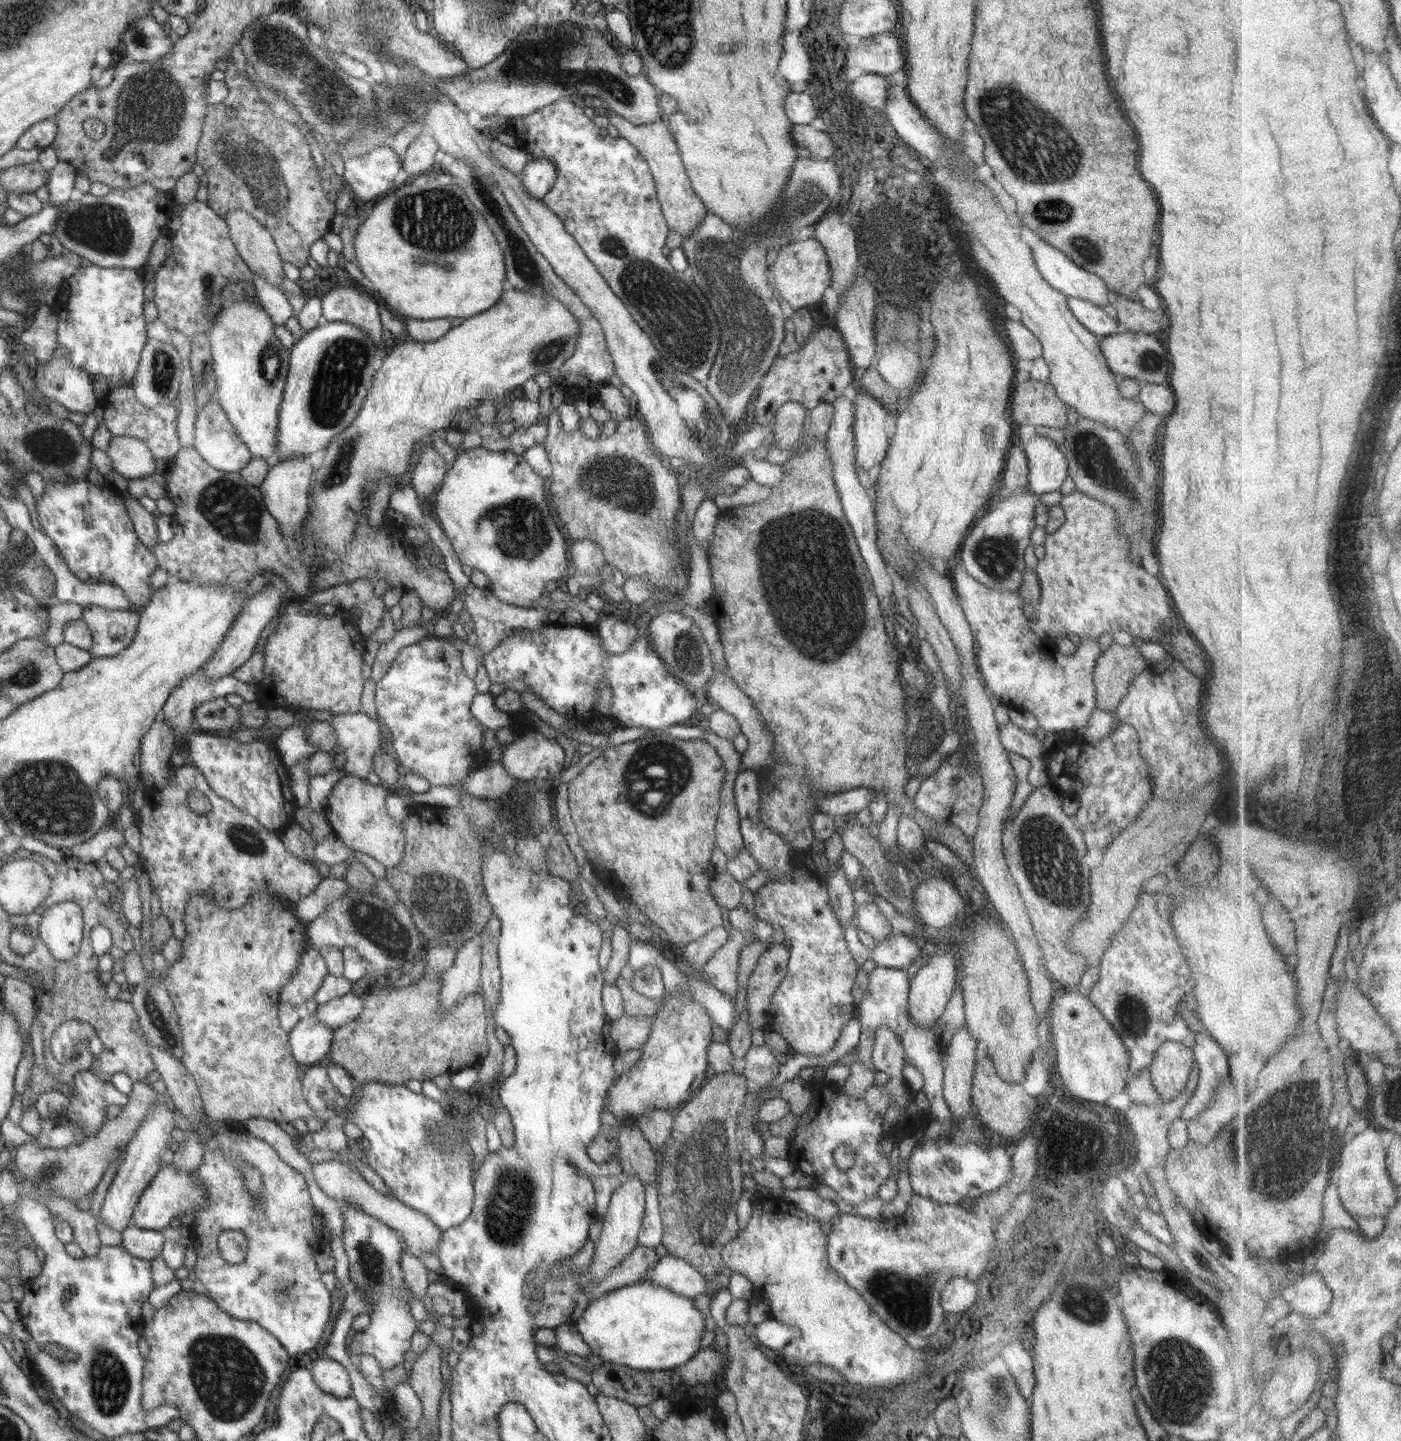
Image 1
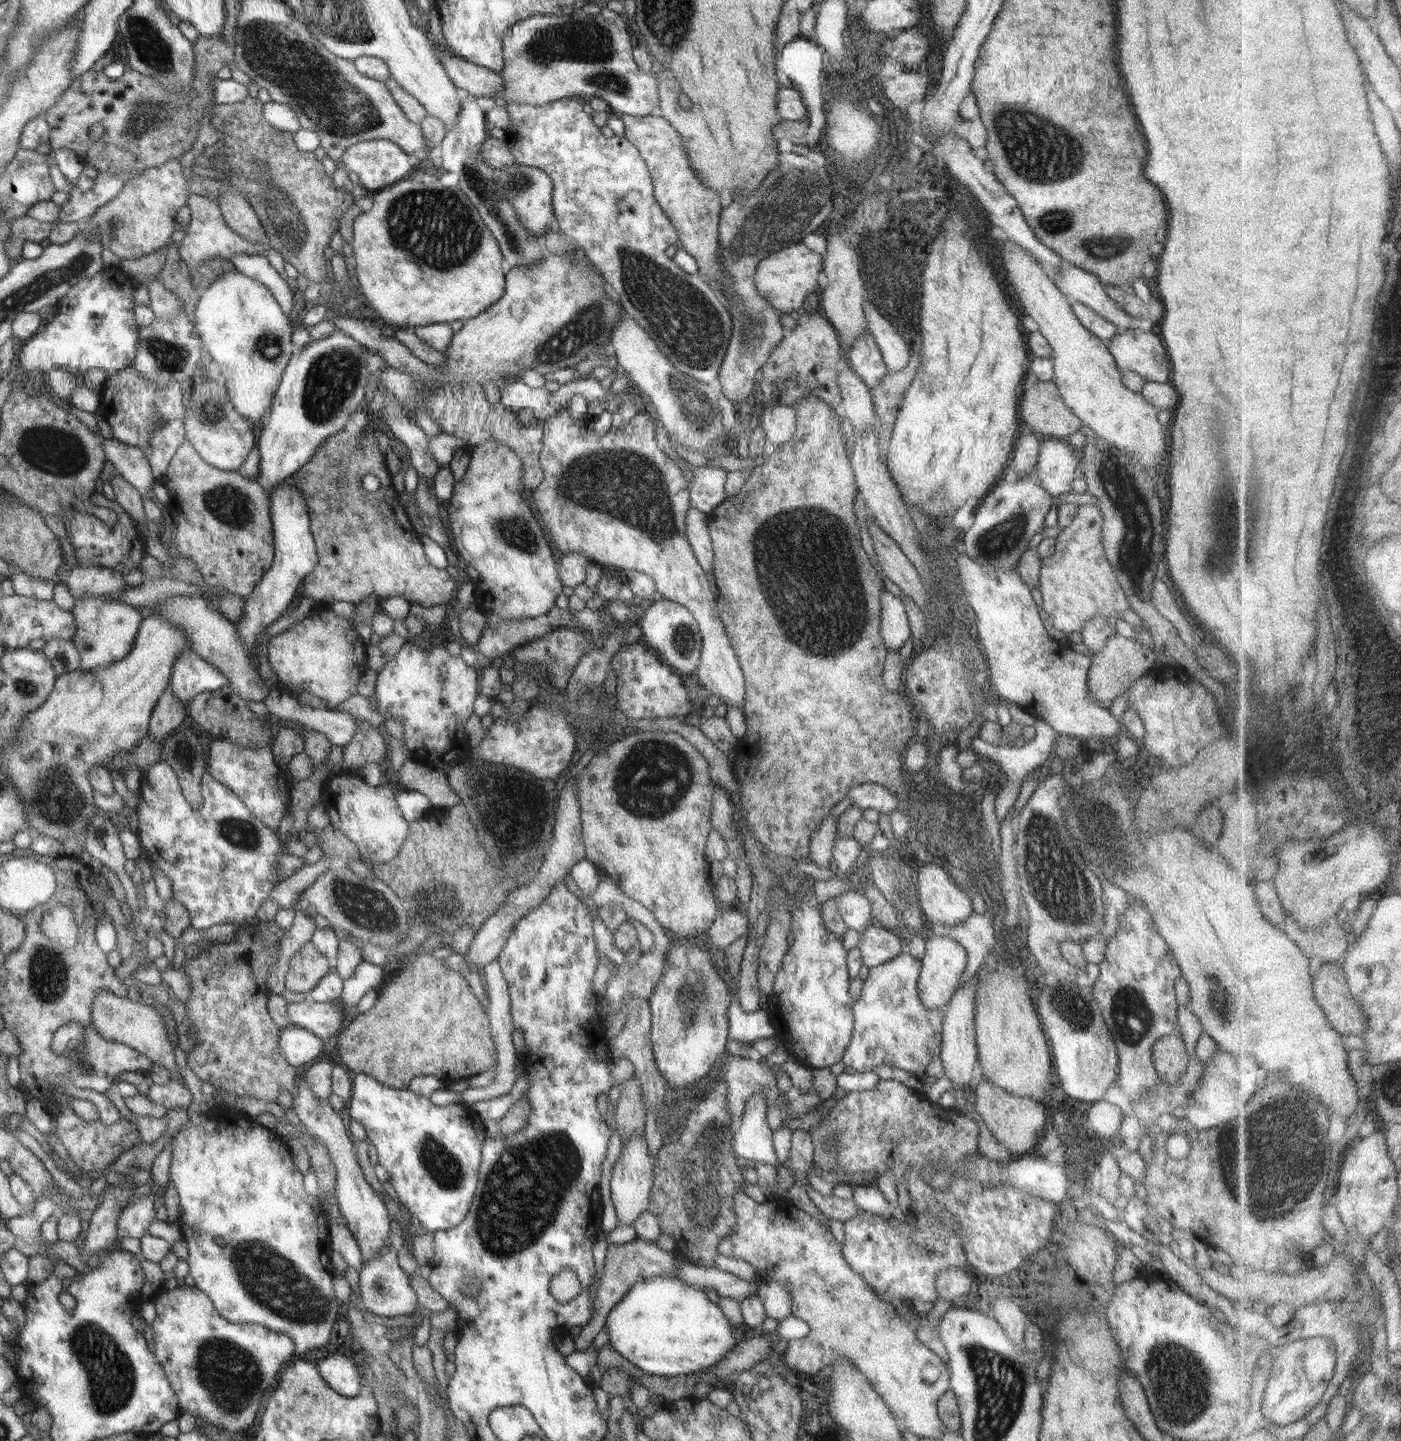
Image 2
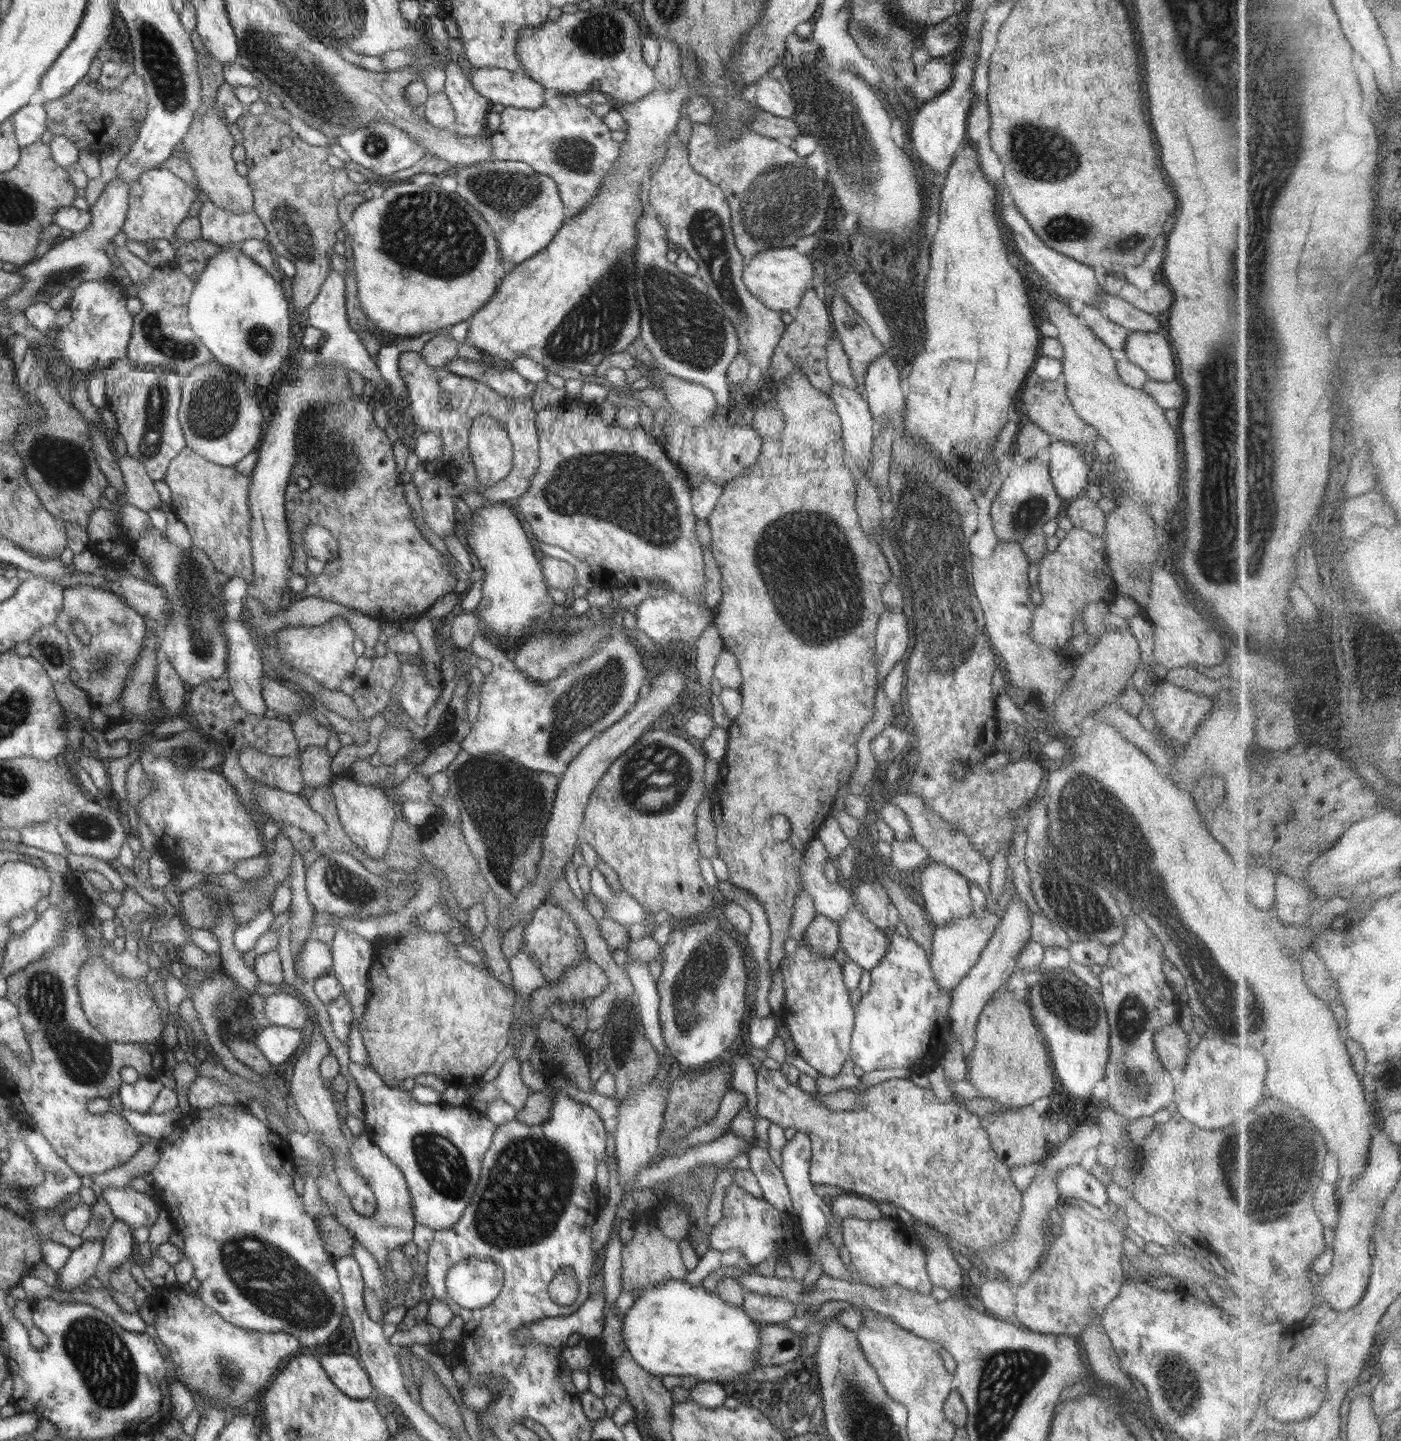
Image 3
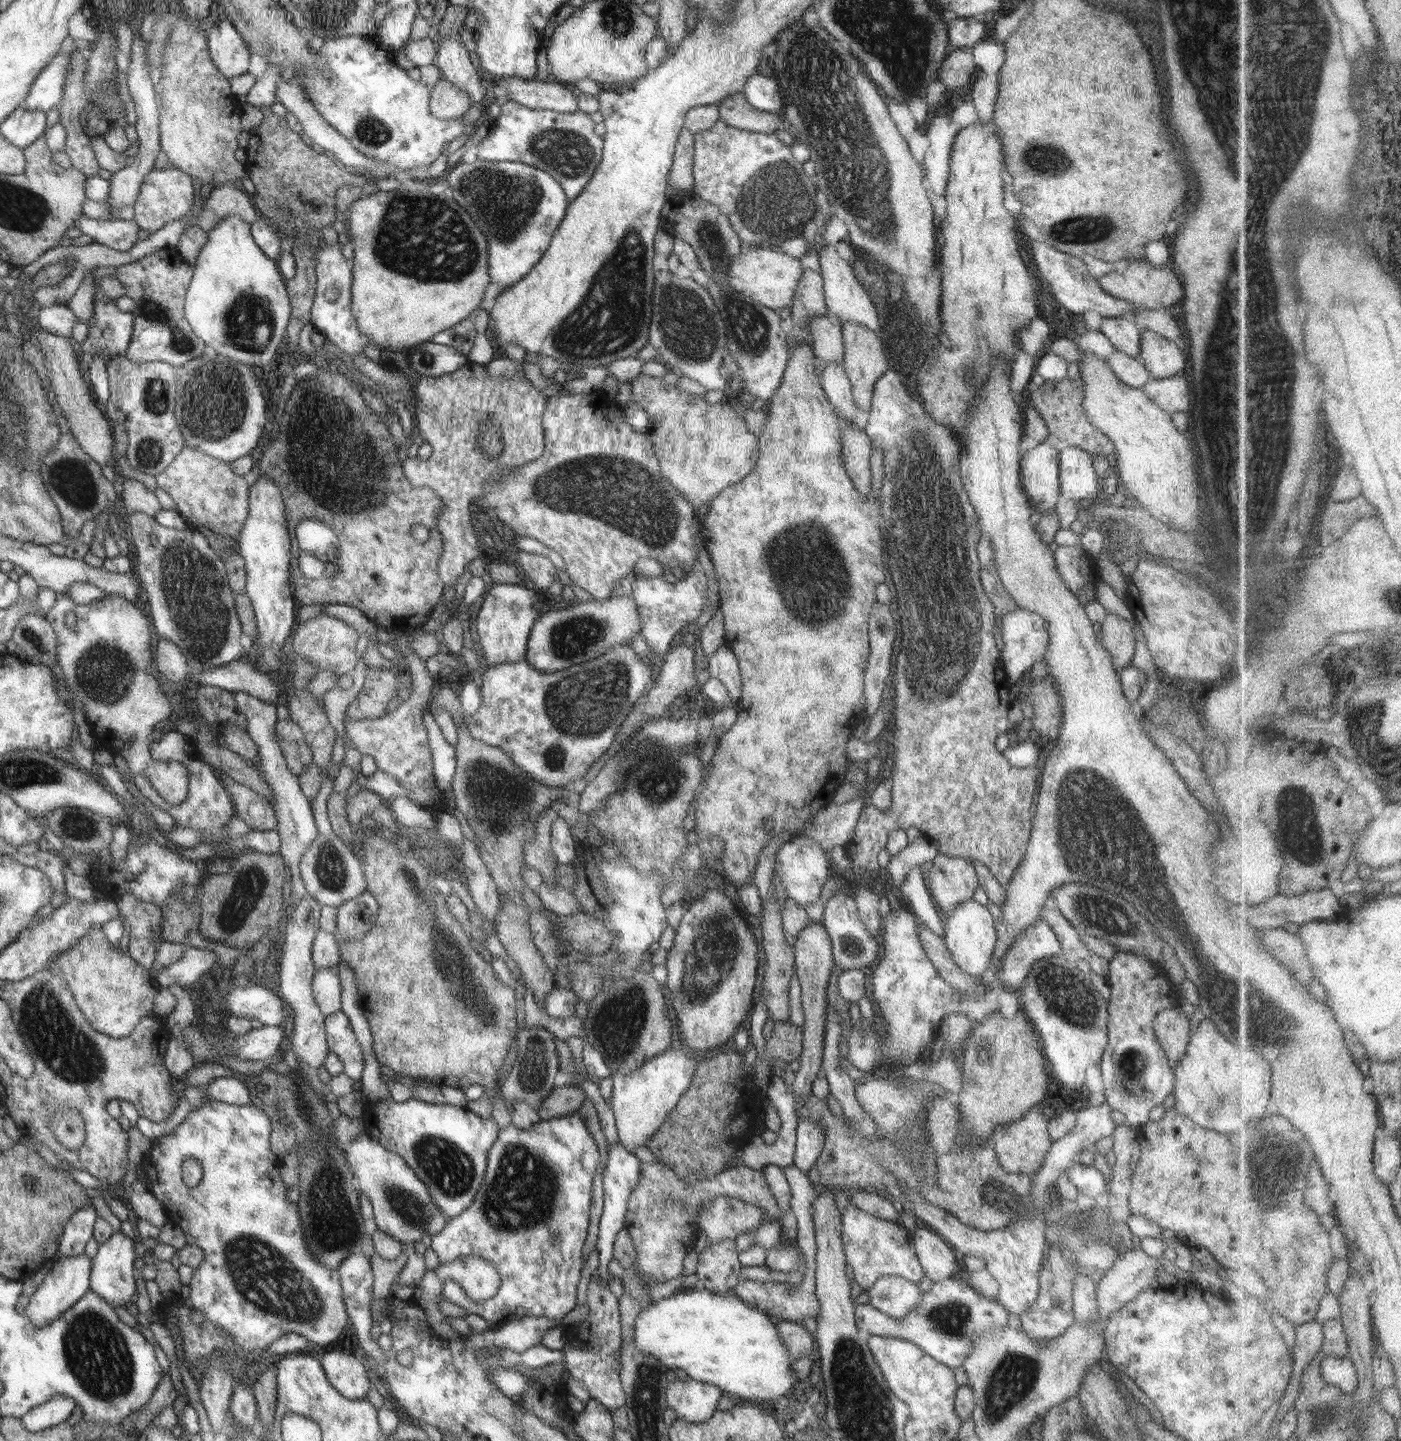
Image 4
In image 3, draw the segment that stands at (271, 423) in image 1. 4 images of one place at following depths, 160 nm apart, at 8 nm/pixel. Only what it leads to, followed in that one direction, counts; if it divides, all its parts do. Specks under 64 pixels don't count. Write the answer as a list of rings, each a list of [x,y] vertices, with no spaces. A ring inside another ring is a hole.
[[[241,242],[226,244],[223,251],[209,258],[204,271],[195,282],[192,295],[188,302],[188,318],[191,329],[212,353],[215,360],[236,368],[242,376],[242,382],[248,392],[256,388],[268,386],[282,366],[290,350],[290,304],[284,300],[283,288],[276,284],[276,278],[268,274],[261,266],[257,265],[249,256],[240,250]]]

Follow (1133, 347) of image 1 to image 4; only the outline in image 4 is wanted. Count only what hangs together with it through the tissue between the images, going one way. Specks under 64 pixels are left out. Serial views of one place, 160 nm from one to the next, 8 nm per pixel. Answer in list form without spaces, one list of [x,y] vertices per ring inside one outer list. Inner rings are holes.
[[[1145,330],[1139,336],[1139,358],[1152,379],[1170,378],[1183,373],[1186,354],[1172,340]]]

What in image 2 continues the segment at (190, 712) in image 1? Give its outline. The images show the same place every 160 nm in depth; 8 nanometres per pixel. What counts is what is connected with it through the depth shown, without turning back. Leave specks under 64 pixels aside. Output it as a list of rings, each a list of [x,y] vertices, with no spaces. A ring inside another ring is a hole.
[[[193,649],[182,652],[172,674],[174,696],[187,704],[197,694],[213,692],[229,686],[229,678],[212,663],[206,662]]]

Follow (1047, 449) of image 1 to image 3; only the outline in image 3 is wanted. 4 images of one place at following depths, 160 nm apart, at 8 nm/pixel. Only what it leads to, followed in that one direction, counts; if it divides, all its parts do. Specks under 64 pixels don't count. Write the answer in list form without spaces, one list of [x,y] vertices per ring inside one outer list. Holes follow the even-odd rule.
[[[1056,440],[1050,443],[1050,478],[1056,493],[1065,502],[1083,496],[1090,464],[1080,446]]]

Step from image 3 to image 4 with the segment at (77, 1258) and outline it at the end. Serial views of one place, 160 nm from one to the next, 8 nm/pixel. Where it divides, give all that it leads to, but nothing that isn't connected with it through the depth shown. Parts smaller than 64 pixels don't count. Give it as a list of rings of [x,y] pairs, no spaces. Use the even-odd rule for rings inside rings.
[[[86,1254],[61,1258],[46,1273],[44,1280],[30,1297],[25,1315],[33,1325],[42,1326],[56,1320],[65,1313],[76,1301],[80,1300],[91,1288],[91,1259]]]

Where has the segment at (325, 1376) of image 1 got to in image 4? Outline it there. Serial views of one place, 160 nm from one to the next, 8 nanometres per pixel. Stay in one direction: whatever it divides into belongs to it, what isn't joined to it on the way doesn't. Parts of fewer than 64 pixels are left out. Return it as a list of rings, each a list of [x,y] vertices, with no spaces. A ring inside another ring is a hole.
[[[328,1352],[320,1358],[329,1381],[346,1398],[366,1399],[370,1390],[370,1380],[366,1374],[366,1368],[360,1364],[360,1360],[346,1352]]]

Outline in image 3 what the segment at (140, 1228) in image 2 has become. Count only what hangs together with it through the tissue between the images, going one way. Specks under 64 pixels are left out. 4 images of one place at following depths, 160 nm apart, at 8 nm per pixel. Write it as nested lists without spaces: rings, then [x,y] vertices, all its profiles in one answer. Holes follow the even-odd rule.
[[[116,1219],[106,1237],[103,1238],[101,1261],[104,1261],[109,1272],[111,1269],[129,1262],[132,1248],[134,1248],[132,1244],[134,1244],[134,1238],[132,1238],[130,1224]]]

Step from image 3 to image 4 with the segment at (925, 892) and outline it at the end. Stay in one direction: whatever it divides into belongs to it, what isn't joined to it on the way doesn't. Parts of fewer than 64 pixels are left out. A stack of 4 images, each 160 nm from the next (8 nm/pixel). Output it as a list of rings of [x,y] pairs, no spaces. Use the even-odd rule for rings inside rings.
[[[942,853],[936,855],[936,858],[927,866],[926,879],[936,907],[943,916],[952,912],[959,904],[973,899],[979,885],[979,878],[971,861]]]

